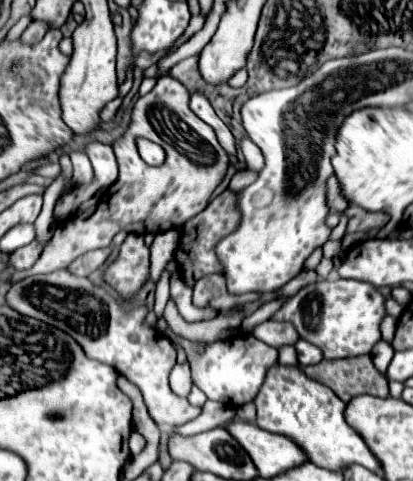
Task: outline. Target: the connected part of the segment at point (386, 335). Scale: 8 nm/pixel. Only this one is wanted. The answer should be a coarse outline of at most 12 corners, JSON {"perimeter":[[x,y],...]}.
{"perimeter":[[388,314],[382,320],[382,340],[392,342],[396,318]]}

